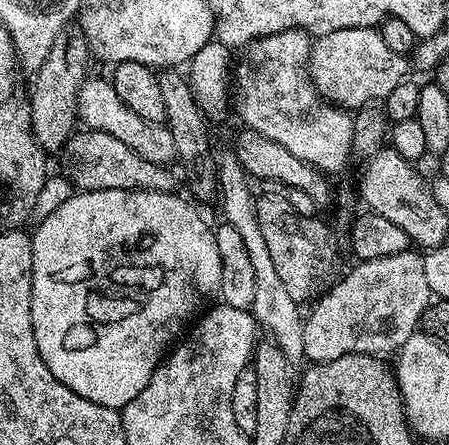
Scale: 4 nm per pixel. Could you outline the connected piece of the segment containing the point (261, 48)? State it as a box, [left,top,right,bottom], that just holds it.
[232,30,353,176]

